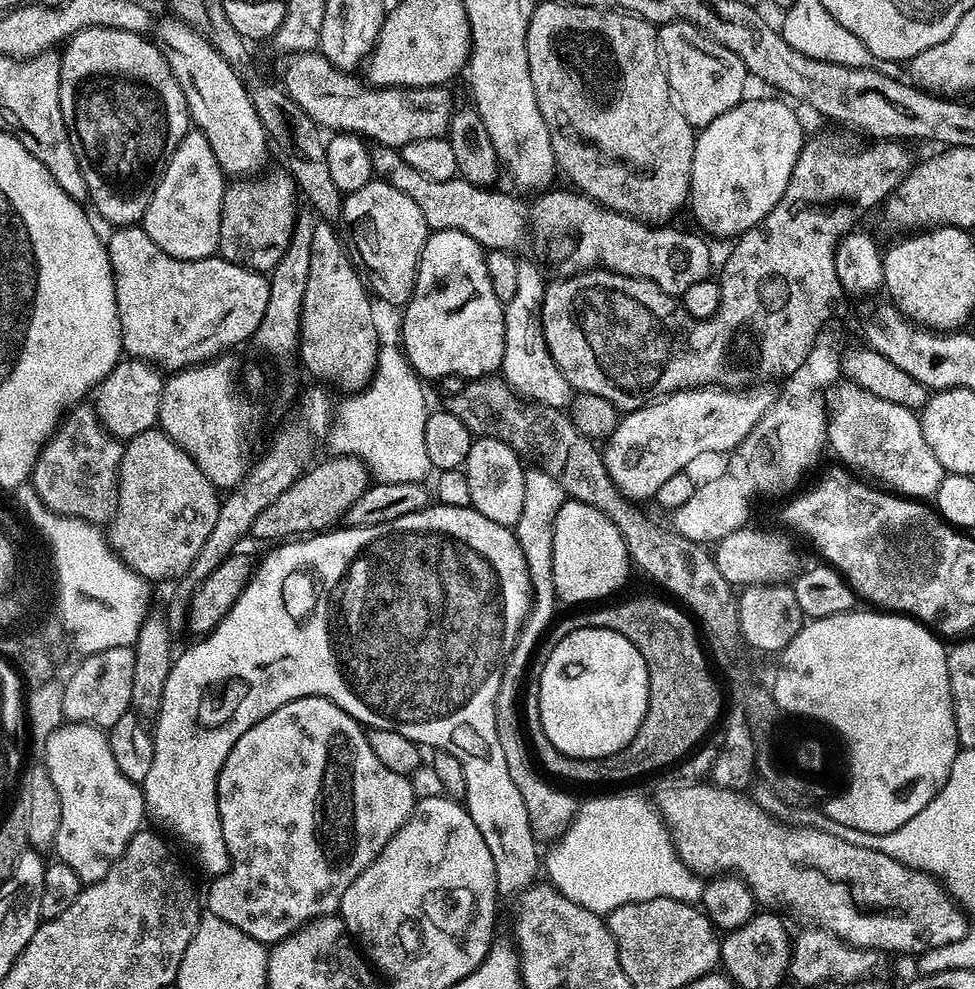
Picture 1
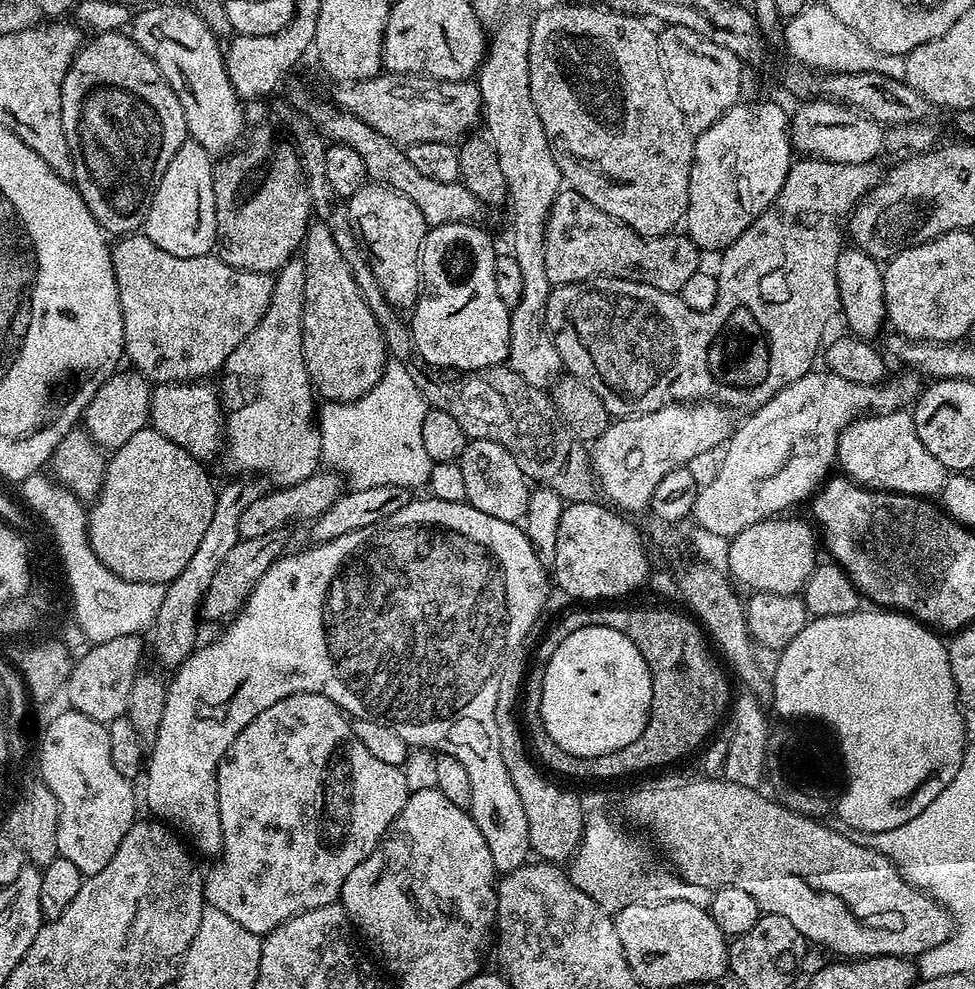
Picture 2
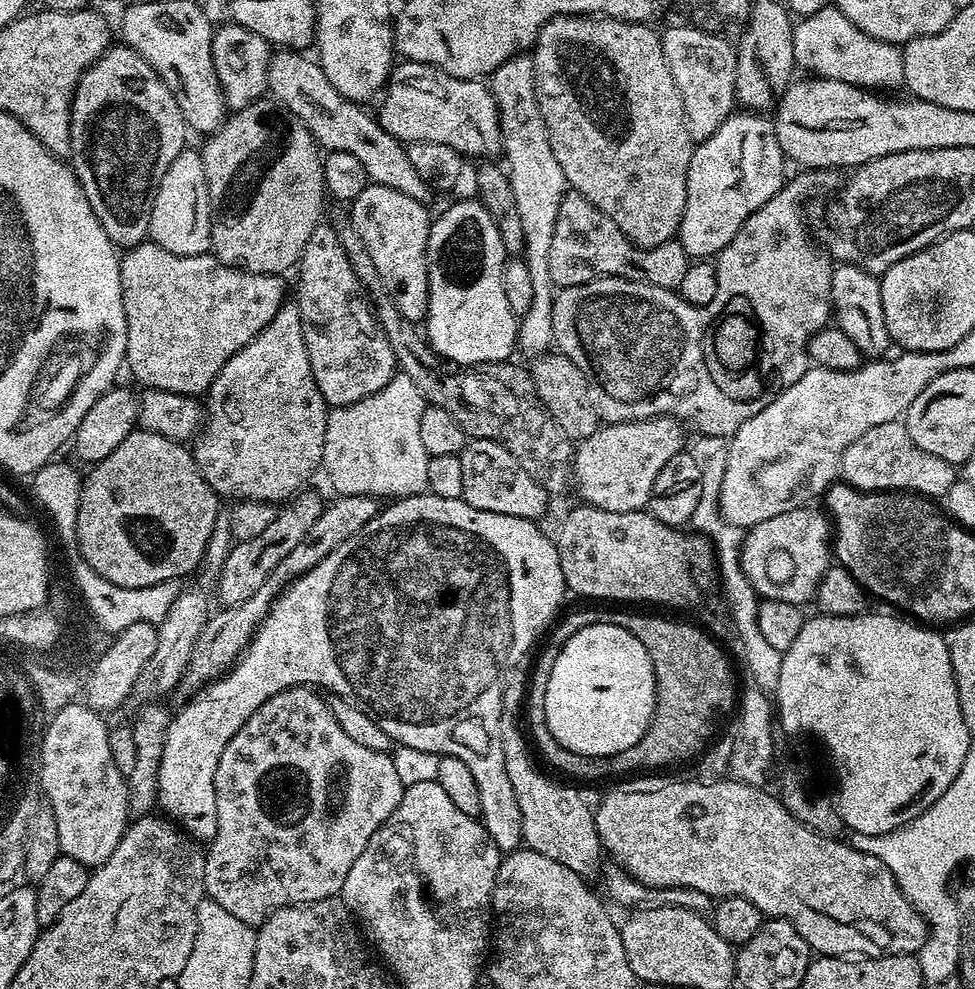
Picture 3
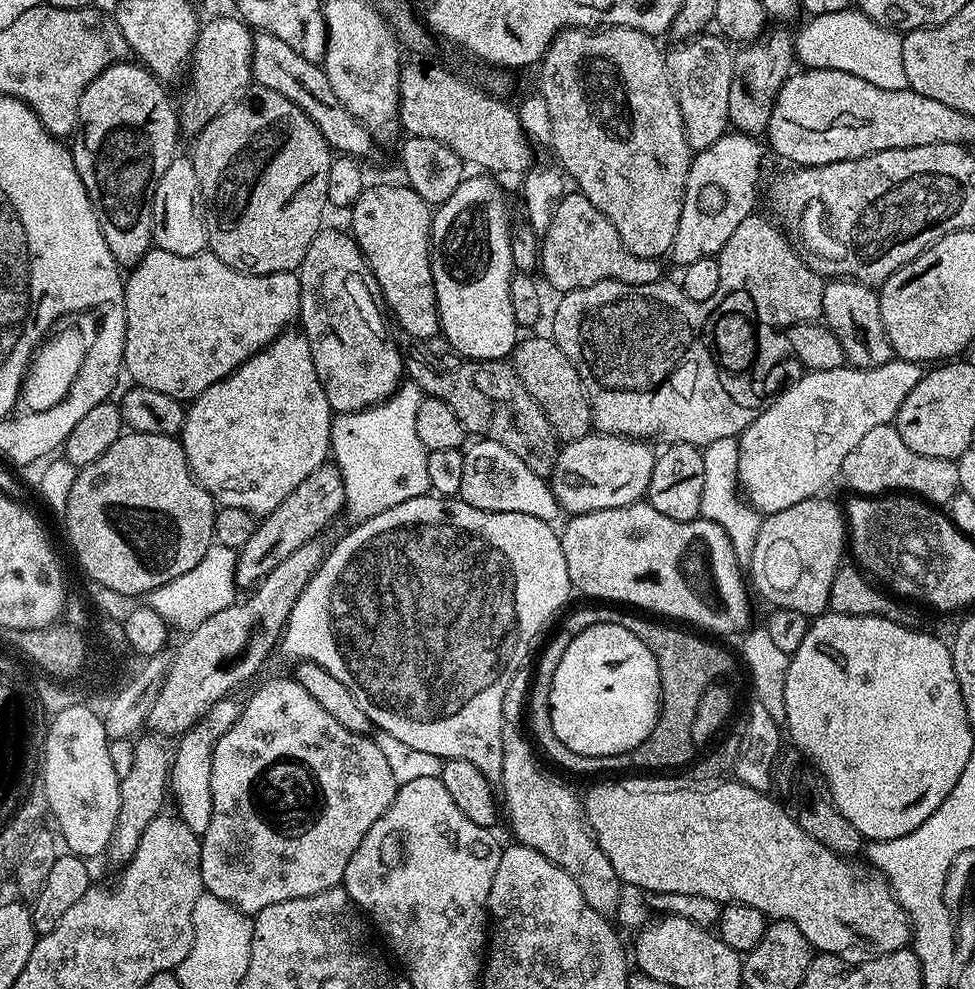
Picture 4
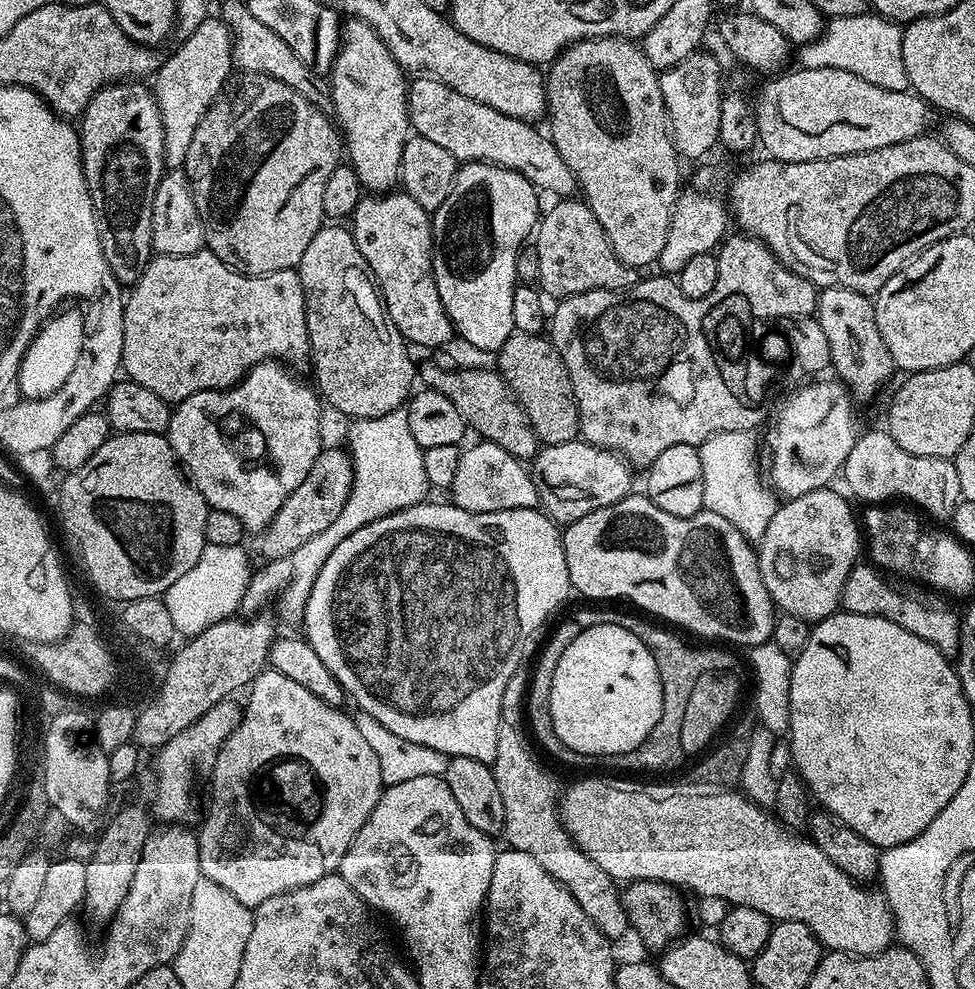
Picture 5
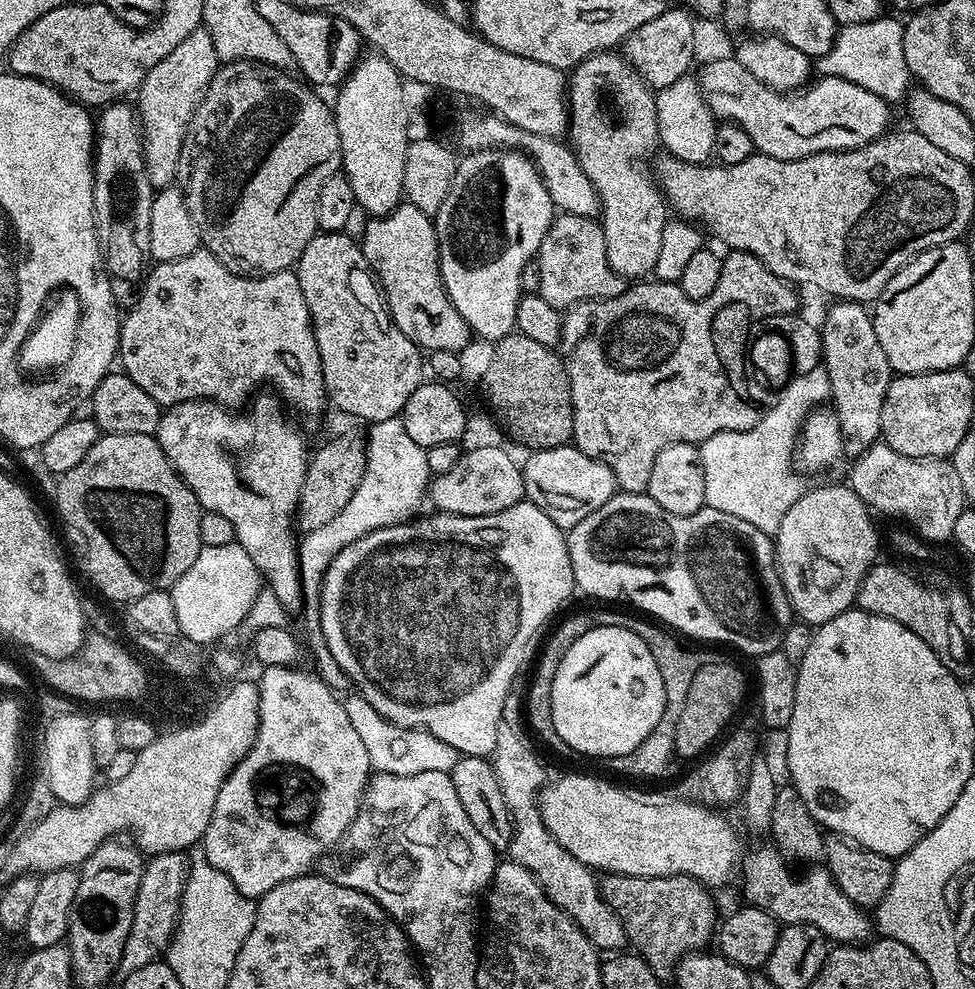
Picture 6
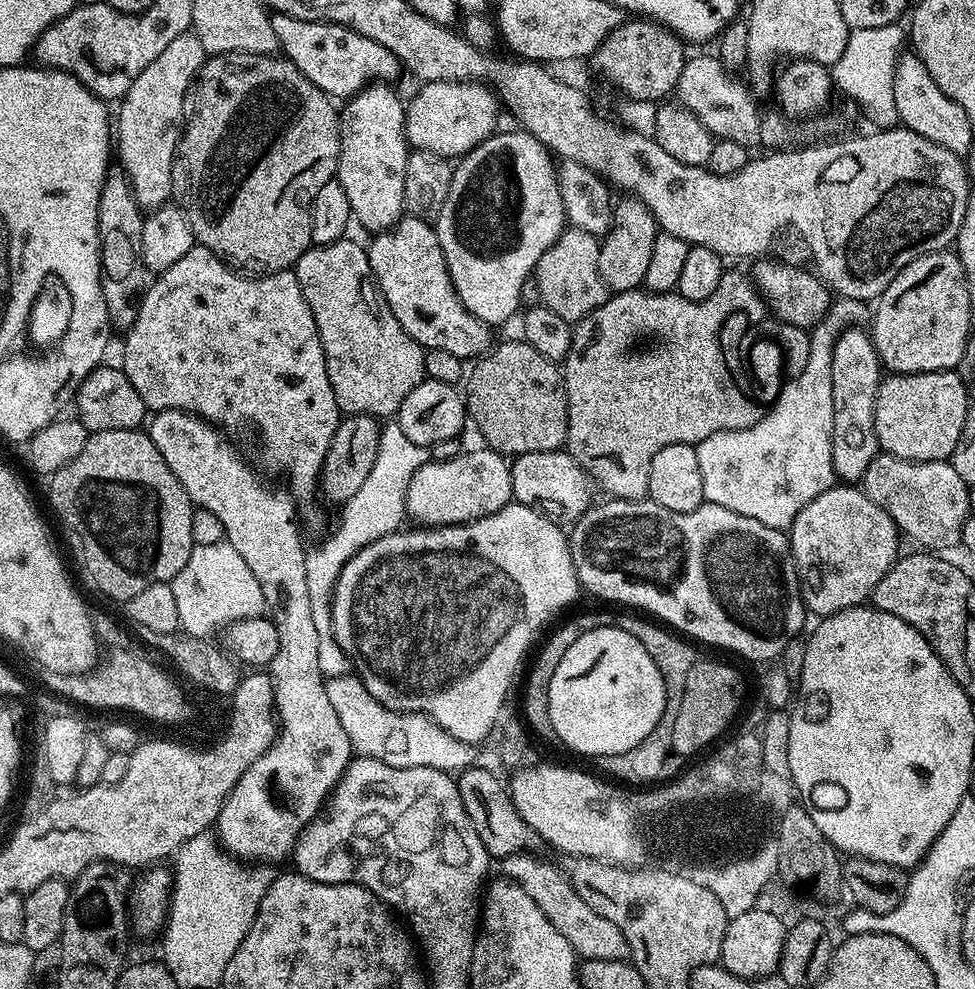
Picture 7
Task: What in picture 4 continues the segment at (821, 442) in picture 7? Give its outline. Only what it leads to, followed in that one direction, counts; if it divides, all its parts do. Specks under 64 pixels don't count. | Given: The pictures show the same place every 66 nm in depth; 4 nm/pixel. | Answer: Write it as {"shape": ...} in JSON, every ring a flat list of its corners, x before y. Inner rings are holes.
{"shape":[[718,438,718,442,703,449,706,474,702,484,702,501,699,506,700,516,708,521,718,522,734,546,735,560,742,570,751,567,754,542,760,529,761,513,748,505,737,492,738,481,738,444,733,438]]}

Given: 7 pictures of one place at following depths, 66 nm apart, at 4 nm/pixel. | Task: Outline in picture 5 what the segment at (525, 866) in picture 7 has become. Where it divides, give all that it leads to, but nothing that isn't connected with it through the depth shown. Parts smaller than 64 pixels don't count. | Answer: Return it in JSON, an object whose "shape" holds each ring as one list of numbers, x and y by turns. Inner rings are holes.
{"shape":[[524,674,512,676,510,682,506,682,506,694,502,694,500,703,498,750,491,766,502,794,502,810,506,810,503,839,508,839,507,847,530,854,530,858,534,858,534,862,538,862,546,874,553,876,558,883,566,886,566,890,570,890,570,894,574,894,574,902,586,910,586,918,590,918,590,922,594,922,604,936,619,942,630,932,621,889,617,881,606,874,598,862,590,859,565,830,564,823,560,821,558,788,556,792,551,774,540,765,536,757,537,749,522,723,522,705,526,700,528,681,529,677]]}

